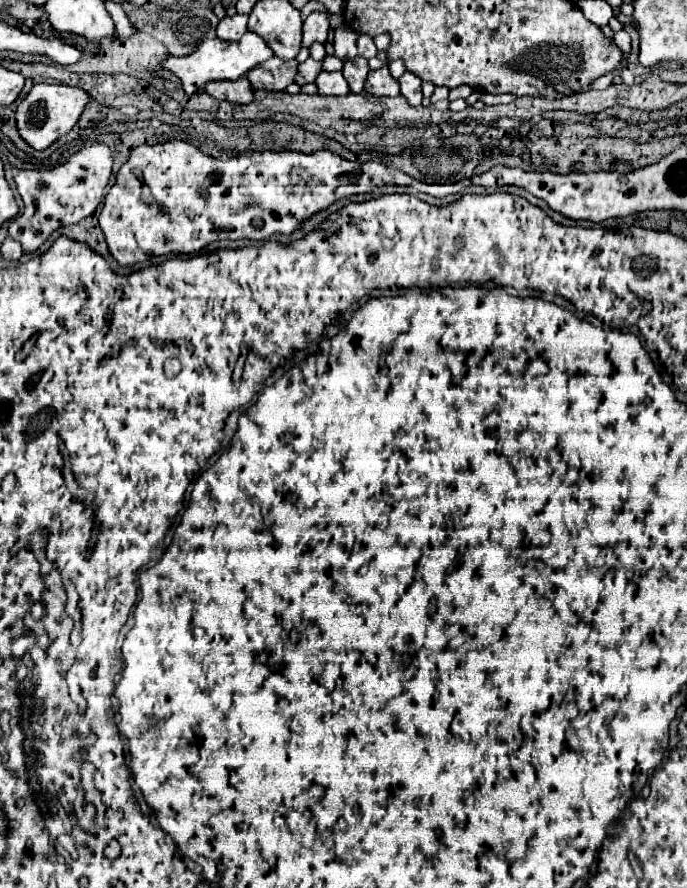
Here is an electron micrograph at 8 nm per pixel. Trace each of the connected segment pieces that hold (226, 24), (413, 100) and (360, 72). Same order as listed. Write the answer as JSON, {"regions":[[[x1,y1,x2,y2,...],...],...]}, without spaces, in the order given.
{"regions":[[[247,14,225,16,217,26,217,38,221,40,239,40,247,32]],[[405,72,399,78,399,86,401,86,401,96,405,96,405,100,411,106,419,106,421,104,421,100,423,100,423,96,421,96,421,78,417,78,411,72]],[[353,58,353,60,345,60,345,66,343,66,343,76,345,80,349,82,349,88,353,94,361,92,363,86,365,86,365,80,367,80,367,74,369,74,369,64,365,58]]]}

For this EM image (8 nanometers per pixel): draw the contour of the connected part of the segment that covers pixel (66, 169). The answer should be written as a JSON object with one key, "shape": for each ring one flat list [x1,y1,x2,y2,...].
{"shape":[[93,144,73,154,63,166,53,170,21,170,15,176,15,186,23,198,23,214,9,224,9,236,21,242,25,254,35,252,57,228,81,222,91,216,103,200,103,190,111,176,111,150,105,144]]}

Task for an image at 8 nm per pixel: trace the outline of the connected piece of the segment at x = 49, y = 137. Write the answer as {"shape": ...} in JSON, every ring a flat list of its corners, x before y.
{"shape":[[35,84,31,92,17,106,15,122,17,122,19,136,35,150,49,148,57,138,65,136,77,124,87,100,89,94,81,88,73,88,65,84]]}

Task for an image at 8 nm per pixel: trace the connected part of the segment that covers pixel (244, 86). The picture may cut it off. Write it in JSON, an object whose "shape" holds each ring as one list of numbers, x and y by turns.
{"shape":[[247,78,209,82,205,86,205,92,217,100,227,100,235,104,249,104,253,100,253,88]]}

